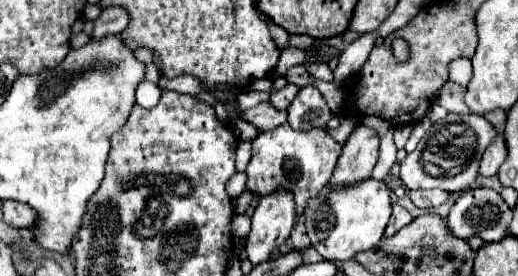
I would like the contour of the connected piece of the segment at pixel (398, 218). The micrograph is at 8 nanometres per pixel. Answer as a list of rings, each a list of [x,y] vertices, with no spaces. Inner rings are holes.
[[[394,203],[394,205],[392,205],[392,217],[390,217],[390,221],[388,221],[388,227],[386,227],[384,237],[392,237],[392,235],[398,233],[404,225],[408,225],[410,221],[412,221],[412,215],[410,215],[402,205]]]

